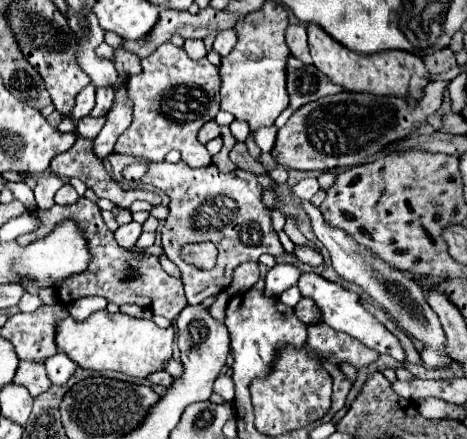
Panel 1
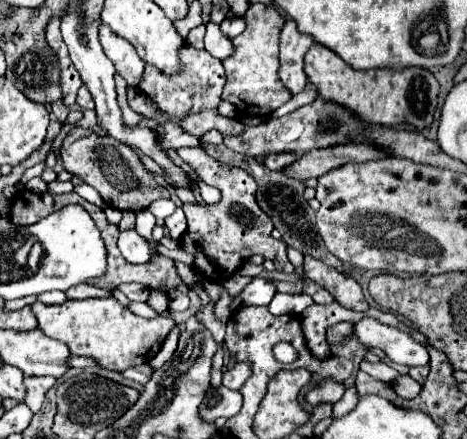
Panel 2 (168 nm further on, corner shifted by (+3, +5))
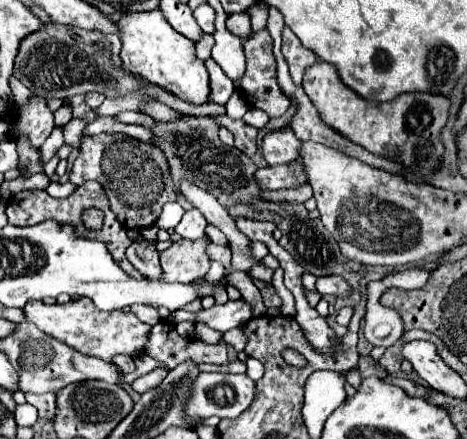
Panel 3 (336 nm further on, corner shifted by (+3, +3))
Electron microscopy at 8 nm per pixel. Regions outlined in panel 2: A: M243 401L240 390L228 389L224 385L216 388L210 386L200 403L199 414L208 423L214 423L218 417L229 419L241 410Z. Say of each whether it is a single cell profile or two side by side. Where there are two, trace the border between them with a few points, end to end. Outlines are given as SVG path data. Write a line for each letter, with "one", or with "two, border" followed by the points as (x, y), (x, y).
A: one

